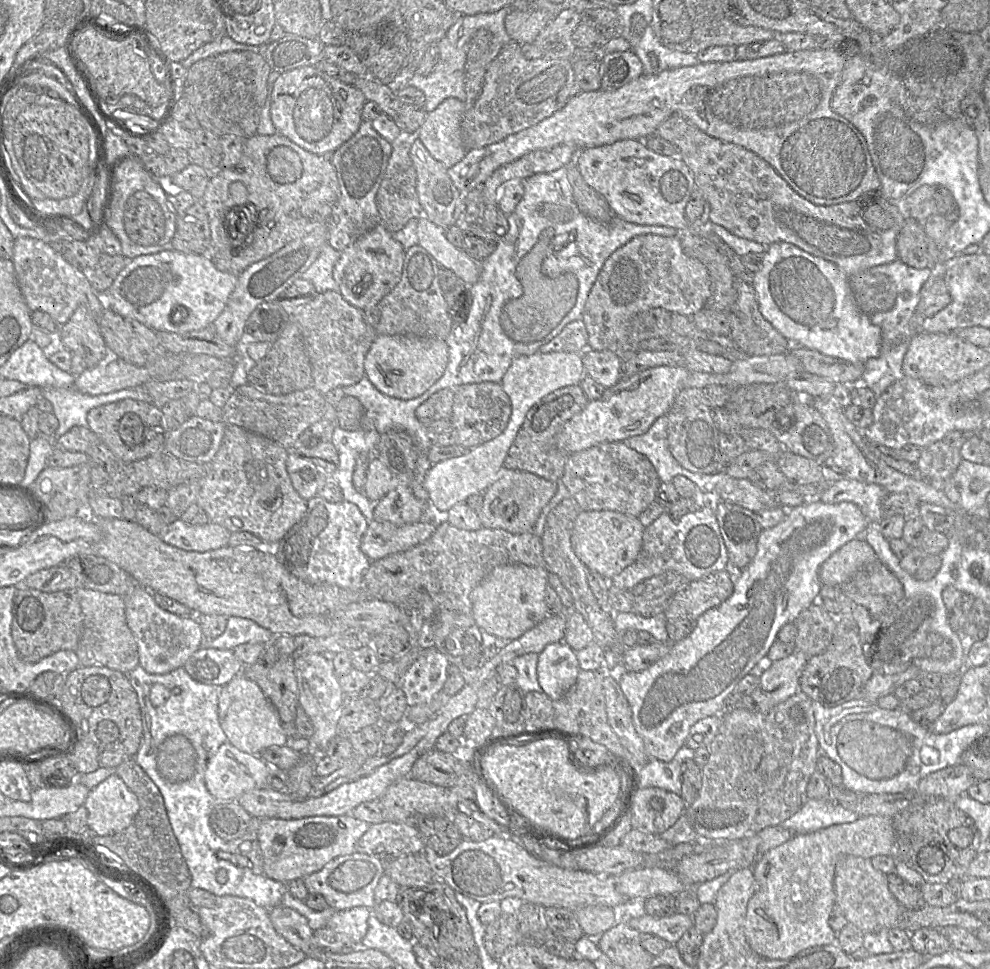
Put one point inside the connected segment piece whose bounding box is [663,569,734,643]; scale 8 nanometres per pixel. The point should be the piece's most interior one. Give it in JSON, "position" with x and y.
{"position":[690,602]}

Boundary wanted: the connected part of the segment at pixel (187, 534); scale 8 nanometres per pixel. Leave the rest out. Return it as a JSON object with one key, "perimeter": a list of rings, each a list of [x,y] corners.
{"perimeter":[[[179,518],[165,526],[158,537],[184,551],[207,552],[228,545],[230,532],[215,523],[190,525]]]}

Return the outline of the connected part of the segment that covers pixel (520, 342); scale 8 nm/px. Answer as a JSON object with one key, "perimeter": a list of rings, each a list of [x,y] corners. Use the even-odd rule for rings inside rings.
{"perimeter":[[[567,166],[549,173],[532,175],[523,180],[523,186],[522,199],[507,216],[507,233],[499,239],[495,251],[481,262],[480,278],[472,285],[472,304],[467,319],[453,323],[445,340],[448,345],[448,364],[441,378],[422,395],[411,400],[396,399],[381,393],[366,376],[354,385],[341,387],[346,396],[355,397],[361,402],[366,416],[373,421],[378,433],[402,430],[411,437],[418,449],[414,479],[421,485],[432,466],[427,453],[434,444],[425,425],[415,414],[422,403],[442,389],[481,382],[500,383],[514,359],[539,352],[540,347],[557,336],[568,323],[581,319],[590,290],[605,261],[615,250],[643,234],[677,235],[677,230],[671,227],[639,225],[618,216],[608,224],[588,218],[579,210],[573,198]]]}

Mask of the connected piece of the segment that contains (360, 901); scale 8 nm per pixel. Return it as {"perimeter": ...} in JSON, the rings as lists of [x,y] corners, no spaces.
{"perimeter":[[[354,852],[331,860],[322,869],[306,876],[303,880],[309,894],[322,895],[328,906],[336,911],[354,907],[366,907],[372,910],[376,906],[375,889],[384,873],[384,860]]]}

